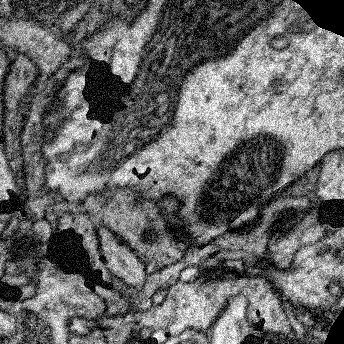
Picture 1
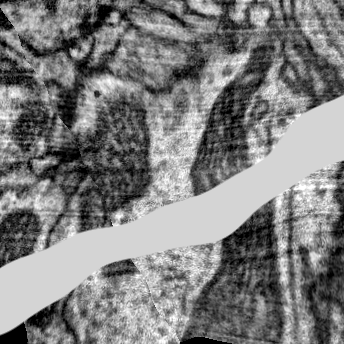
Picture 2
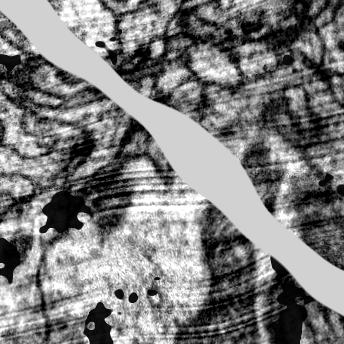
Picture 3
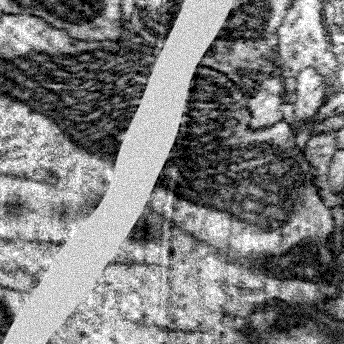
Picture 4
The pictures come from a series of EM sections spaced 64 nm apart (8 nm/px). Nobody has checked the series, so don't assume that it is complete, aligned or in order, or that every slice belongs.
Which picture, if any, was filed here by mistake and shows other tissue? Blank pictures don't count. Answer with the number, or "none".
none

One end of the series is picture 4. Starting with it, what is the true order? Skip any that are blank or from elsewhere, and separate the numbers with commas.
4, 2, 1, 3

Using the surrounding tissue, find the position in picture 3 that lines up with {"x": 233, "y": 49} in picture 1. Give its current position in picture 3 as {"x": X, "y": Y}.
{"x": 177, "y": 335}

